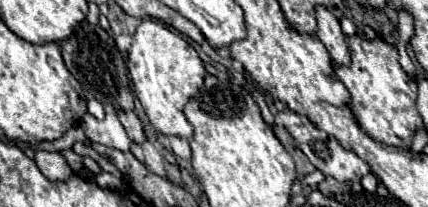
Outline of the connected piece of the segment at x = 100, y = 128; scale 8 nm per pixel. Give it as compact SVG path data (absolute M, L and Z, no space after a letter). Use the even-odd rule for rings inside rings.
M104 106L106 116L104 120L96 120L91 118L91 114L86 112L80 126L84 128L85 135L90 142L98 142L104 146L112 146L112 148L120 148L120 150L128 150L130 148L130 138L126 136L124 126L120 124L116 110L112 106Z

